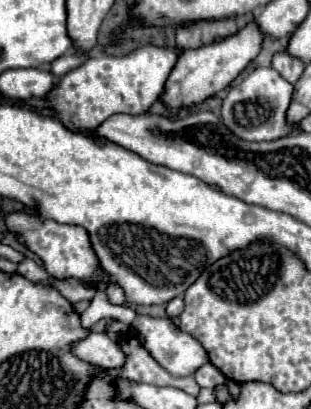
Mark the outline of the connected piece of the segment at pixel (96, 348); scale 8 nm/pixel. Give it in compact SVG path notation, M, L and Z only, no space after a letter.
M92 333L90 337L74 343L74 355L104 369L118 369L126 363L126 353L104 333Z

